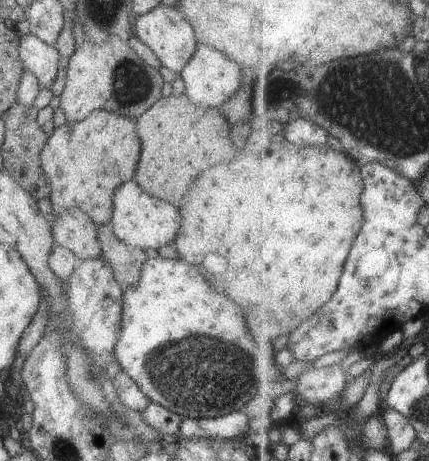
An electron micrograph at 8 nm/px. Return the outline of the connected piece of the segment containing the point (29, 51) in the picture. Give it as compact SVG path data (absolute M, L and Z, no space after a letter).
M29 33L19 39L17 54L23 67L37 79L40 89L43 87L49 89L60 61L56 48Z

